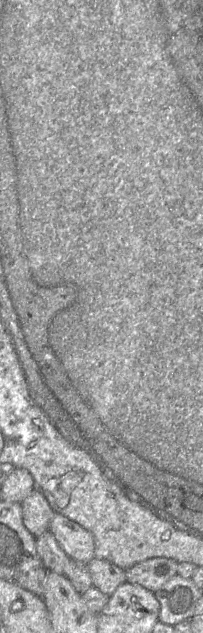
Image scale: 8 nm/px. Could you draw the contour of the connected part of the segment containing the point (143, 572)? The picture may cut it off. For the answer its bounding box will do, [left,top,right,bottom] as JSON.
[126,557,179,592]

